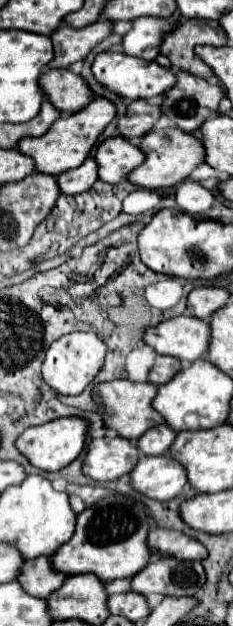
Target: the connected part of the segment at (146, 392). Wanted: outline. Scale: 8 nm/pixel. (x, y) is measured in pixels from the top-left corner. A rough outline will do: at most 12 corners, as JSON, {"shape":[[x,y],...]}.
{"shape":[[130,379],[100,383],[106,425],[138,439],[164,423],[158,387]]}

